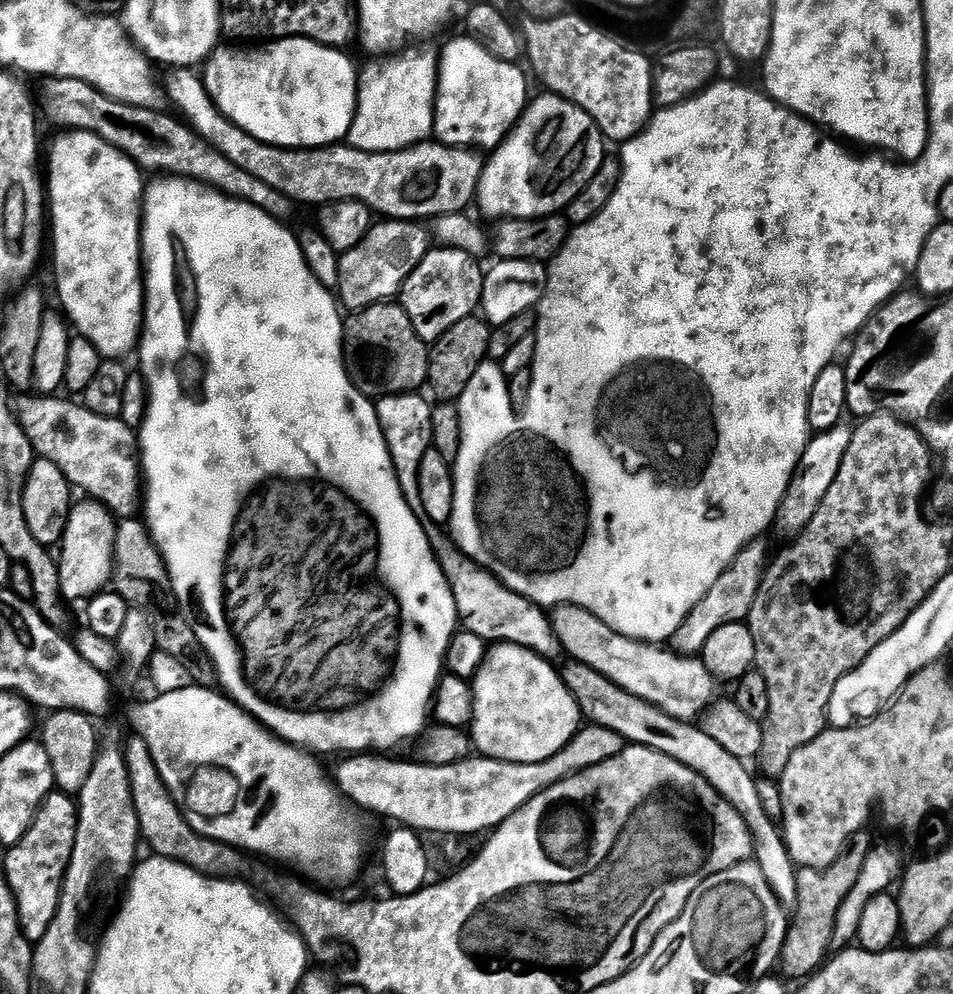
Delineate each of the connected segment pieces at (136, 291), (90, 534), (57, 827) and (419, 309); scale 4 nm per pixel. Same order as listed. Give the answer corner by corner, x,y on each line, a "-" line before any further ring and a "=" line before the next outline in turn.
64,130
48,152
46,200
50,205
50,248
56,267
59,307
79,335
98,346
100,355
123,361
137,351
144,326
141,225
146,182
141,169
112,144
93,132
=
88,498
85,504
77,503
68,515
64,538
58,545
60,566
60,590
65,601
87,601
103,593
114,580
116,571
116,529
118,520
103,504
=
54,790
44,799
32,825
22,834
18,843
11,845
7,849
8,857
4,860
2,874
8,880
8,885
12,891
12,897
16,899
16,909
20,919
20,933
29,942
35,942
50,930
50,922
54,922
54,914
58,914
60,905
60,892
64,888
64,876
68,873
70,858
74,854
74,838
78,834
78,814
80,809
77,801
65,792
=
436,246
406,278
400,288
398,303
406,310
418,338
422,338
425,344
435,344
442,334
446,334
446,330
450,330
450,326
462,322
462,318
473,315
480,308
485,274
480,264
477,257
462,250

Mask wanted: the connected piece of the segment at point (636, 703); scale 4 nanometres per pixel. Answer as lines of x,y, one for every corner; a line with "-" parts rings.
568,663
570,664
562,668
564,685
578,702
581,717
597,728
614,730
629,745
640,744
643,748
658,750
682,762
682,766
694,770
702,778
706,778
706,782
710,782
710,786
714,786
714,790
718,790
718,794
726,802
730,802
730,806
745,820
751,843
754,845
755,863
759,864
766,874
776,895
781,898
795,897
798,890
797,865
792,855
788,853
788,846
784,843
777,821
775,824
771,814
764,809
760,788
756,785
755,778
748,773
749,765
745,761
734,758
730,750
718,746
718,742
714,742
714,738
710,738
710,734
703,732
695,723
687,724
684,718
671,716
670,713
662,711
657,704
651,704
648,700
622,690
622,686
610,682
610,678
606,678
598,670
586,664

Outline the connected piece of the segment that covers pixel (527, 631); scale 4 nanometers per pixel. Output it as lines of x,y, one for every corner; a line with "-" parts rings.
425,519
423,525
436,561
440,563
442,574
454,594
458,624
463,631
478,634
478,638
485,642
517,644
523,648
531,648
545,658
551,657
552,651
557,651
558,641
552,629
552,621
541,605
520,596
514,589
504,585
494,573
476,564
441,525
429,519

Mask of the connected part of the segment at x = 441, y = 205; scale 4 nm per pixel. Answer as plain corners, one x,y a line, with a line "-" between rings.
180,70
166,84
171,99
172,96
176,99
191,127
234,162
234,166
266,182
266,186
274,186
289,201
319,206
335,200
361,200
373,213
386,218
435,218
464,212
467,204
475,201
486,163
479,151
452,148
439,142
414,144
397,152
367,152
344,142
329,147
282,148
252,137
243,127
228,120
208,95
203,79
196,74
192,70

